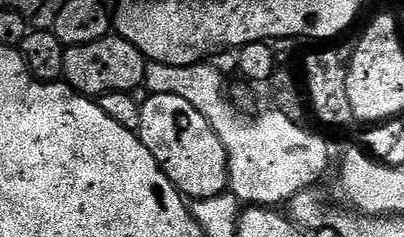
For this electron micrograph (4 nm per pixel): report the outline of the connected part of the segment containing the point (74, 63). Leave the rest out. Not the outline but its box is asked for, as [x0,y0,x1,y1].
[63,35,146,99]

